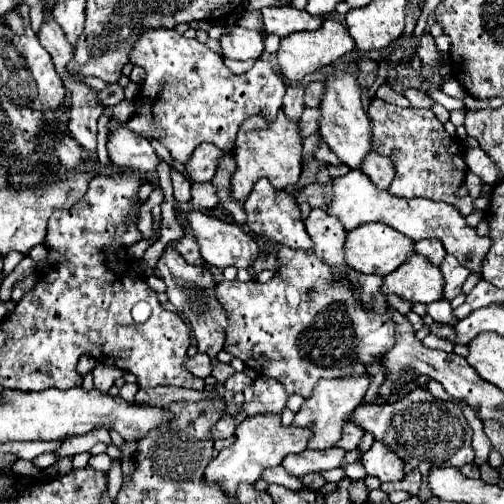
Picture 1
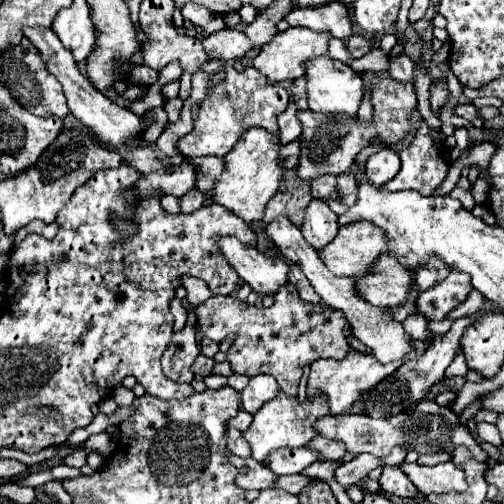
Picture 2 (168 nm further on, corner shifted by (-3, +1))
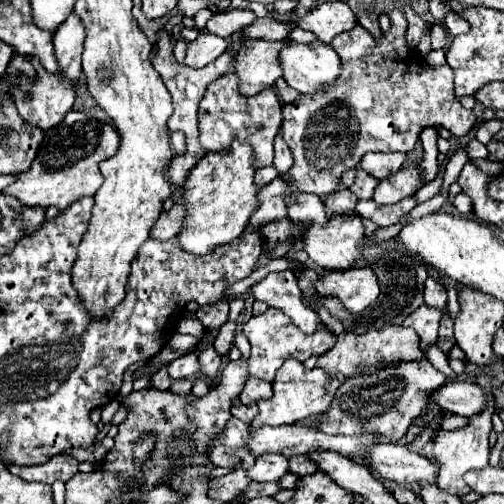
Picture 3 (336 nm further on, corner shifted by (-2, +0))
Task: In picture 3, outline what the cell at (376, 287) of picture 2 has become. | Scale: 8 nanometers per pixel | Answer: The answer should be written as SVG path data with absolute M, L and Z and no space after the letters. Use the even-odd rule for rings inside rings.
M375 262L351 268L347 272L327 272L317 280L315 288L321 296L337 296L349 312L365 310L381 294Z

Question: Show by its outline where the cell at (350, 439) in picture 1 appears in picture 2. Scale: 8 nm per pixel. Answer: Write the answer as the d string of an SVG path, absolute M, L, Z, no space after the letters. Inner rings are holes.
M324 437L312 439L312 443L308 443L308 449L320 451L320 461L338 461L346 453L346 449L340 441L332 441L332 439L324 439Z

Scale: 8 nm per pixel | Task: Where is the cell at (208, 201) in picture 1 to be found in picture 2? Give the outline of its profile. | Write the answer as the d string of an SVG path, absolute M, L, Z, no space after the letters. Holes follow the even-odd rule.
M192 189L192 191L188 191L186 195L180 197L180 211L182 213L192 213L202 205L202 201L204 201L204 195L198 189Z

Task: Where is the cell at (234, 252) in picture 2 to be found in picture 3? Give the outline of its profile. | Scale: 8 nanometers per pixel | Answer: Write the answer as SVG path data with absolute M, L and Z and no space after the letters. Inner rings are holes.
M293 270L271 272L261 282L251 286L251 296L255 302L281 308L303 332L315 332L315 328L321 324L319 314L303 304Z

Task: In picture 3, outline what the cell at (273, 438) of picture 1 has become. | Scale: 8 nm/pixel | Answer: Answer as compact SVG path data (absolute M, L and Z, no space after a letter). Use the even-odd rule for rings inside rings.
M287 360L283 368L279 368L275 380L273 380L273 398L259 402L259 416L251 422L251 430L269 424L269 426L283 426L285 422L299 422L309 416L319 416L327 412L331 406L331 400L335 396L335 390L343 384L343 376L327 376L321 368L305 370L303 364L297 360Z

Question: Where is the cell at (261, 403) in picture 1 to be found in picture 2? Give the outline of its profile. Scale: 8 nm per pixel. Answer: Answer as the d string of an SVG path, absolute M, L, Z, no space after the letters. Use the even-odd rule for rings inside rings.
M254 375L254 377L250 377L250 383L246 385L246 389L240 393L242 407L254 415L266 401L276 397L276 391L278 391L276 379L272 379L268 375Z

